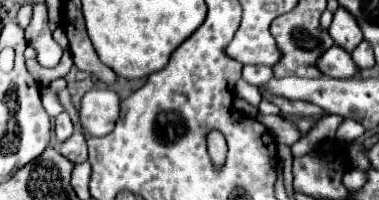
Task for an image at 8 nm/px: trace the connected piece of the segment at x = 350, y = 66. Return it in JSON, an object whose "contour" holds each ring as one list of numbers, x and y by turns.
{"contour":[[333,45,331,49,327,49,321,59,319,59,319,69,329,75,329,77,353,77,359,69,355,65,355,61,351,59,351,53,341,49,339,45]]}

